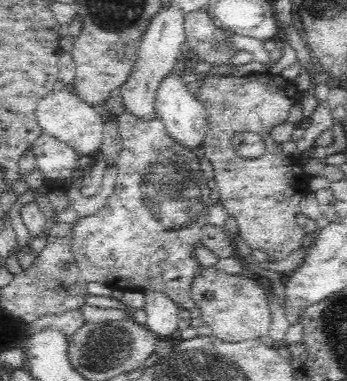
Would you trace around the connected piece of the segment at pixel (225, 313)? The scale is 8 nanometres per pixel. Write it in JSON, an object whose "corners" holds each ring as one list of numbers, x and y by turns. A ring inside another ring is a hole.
{"corners":[[214,265,200,269,190,285,190,291,195,306,201,309,206,325,218,339,226,343,240,343,240,341,259,340,260,337,268,335,272,325,272,313,265,290,258,283,257,276,252,278,223,276],[208,291,214,291,213,300,204,300,204,293]]}

